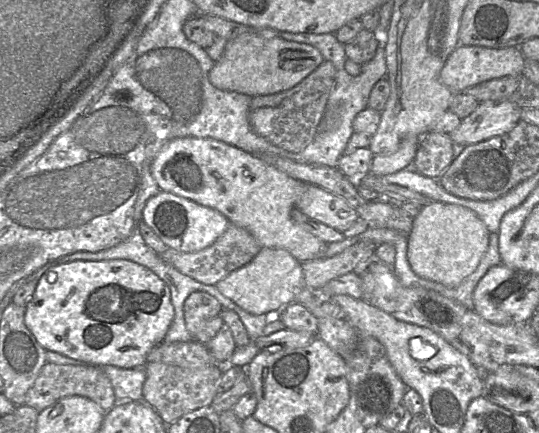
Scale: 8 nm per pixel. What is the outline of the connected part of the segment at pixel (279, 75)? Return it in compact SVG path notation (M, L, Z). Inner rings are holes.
M240 34L227 40L221 58L214 62L209 73L210 83L224 91L251 97L289 90L311 74L322 62L323 56L315 47L281 37L264 38L255 34Z

